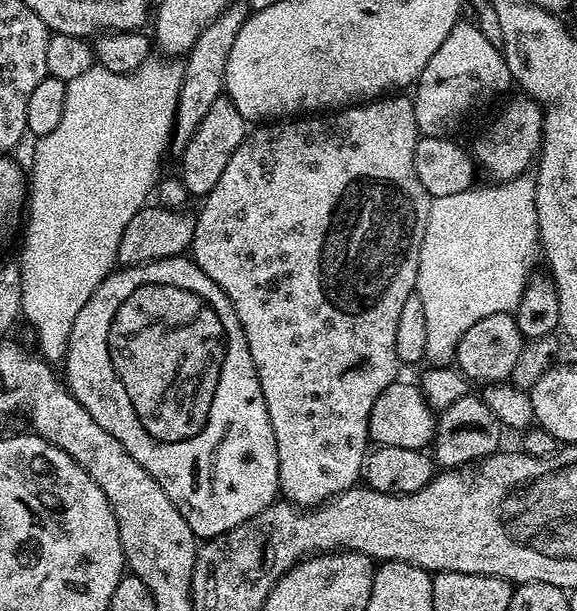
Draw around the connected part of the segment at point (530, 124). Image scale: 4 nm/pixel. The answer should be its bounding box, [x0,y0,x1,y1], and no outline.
[472,96,542,183]

